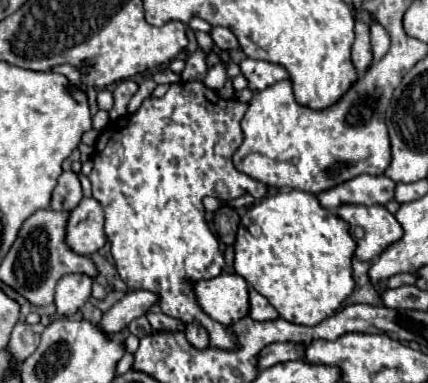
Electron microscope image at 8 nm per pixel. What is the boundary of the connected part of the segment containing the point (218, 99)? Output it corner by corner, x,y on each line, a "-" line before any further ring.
201,81
173,83
163,97
145,99
135,113
119,117
119,121
111,121
101,131
95,143
93,171
89,173
93,199
97,199
105,211
105,233
111,243
111,253
121,279
129,289
149,289
159,293
159,307
163,313
181,319
185,325
199,323
207,327
211,345
221,349
235,347
233,331
209,319
195,303
195,297
187,297
185,279
199,281
217,277
225,265
219,243
205,221
203,199
209,195
235,199
245,193
253,195
255,199
263,199
269,191
265,183
237,171
231,161
233,153
243,143
241,119
247,111
247,105
249,103
241,103
237,99
223,99
217,91
207,89

